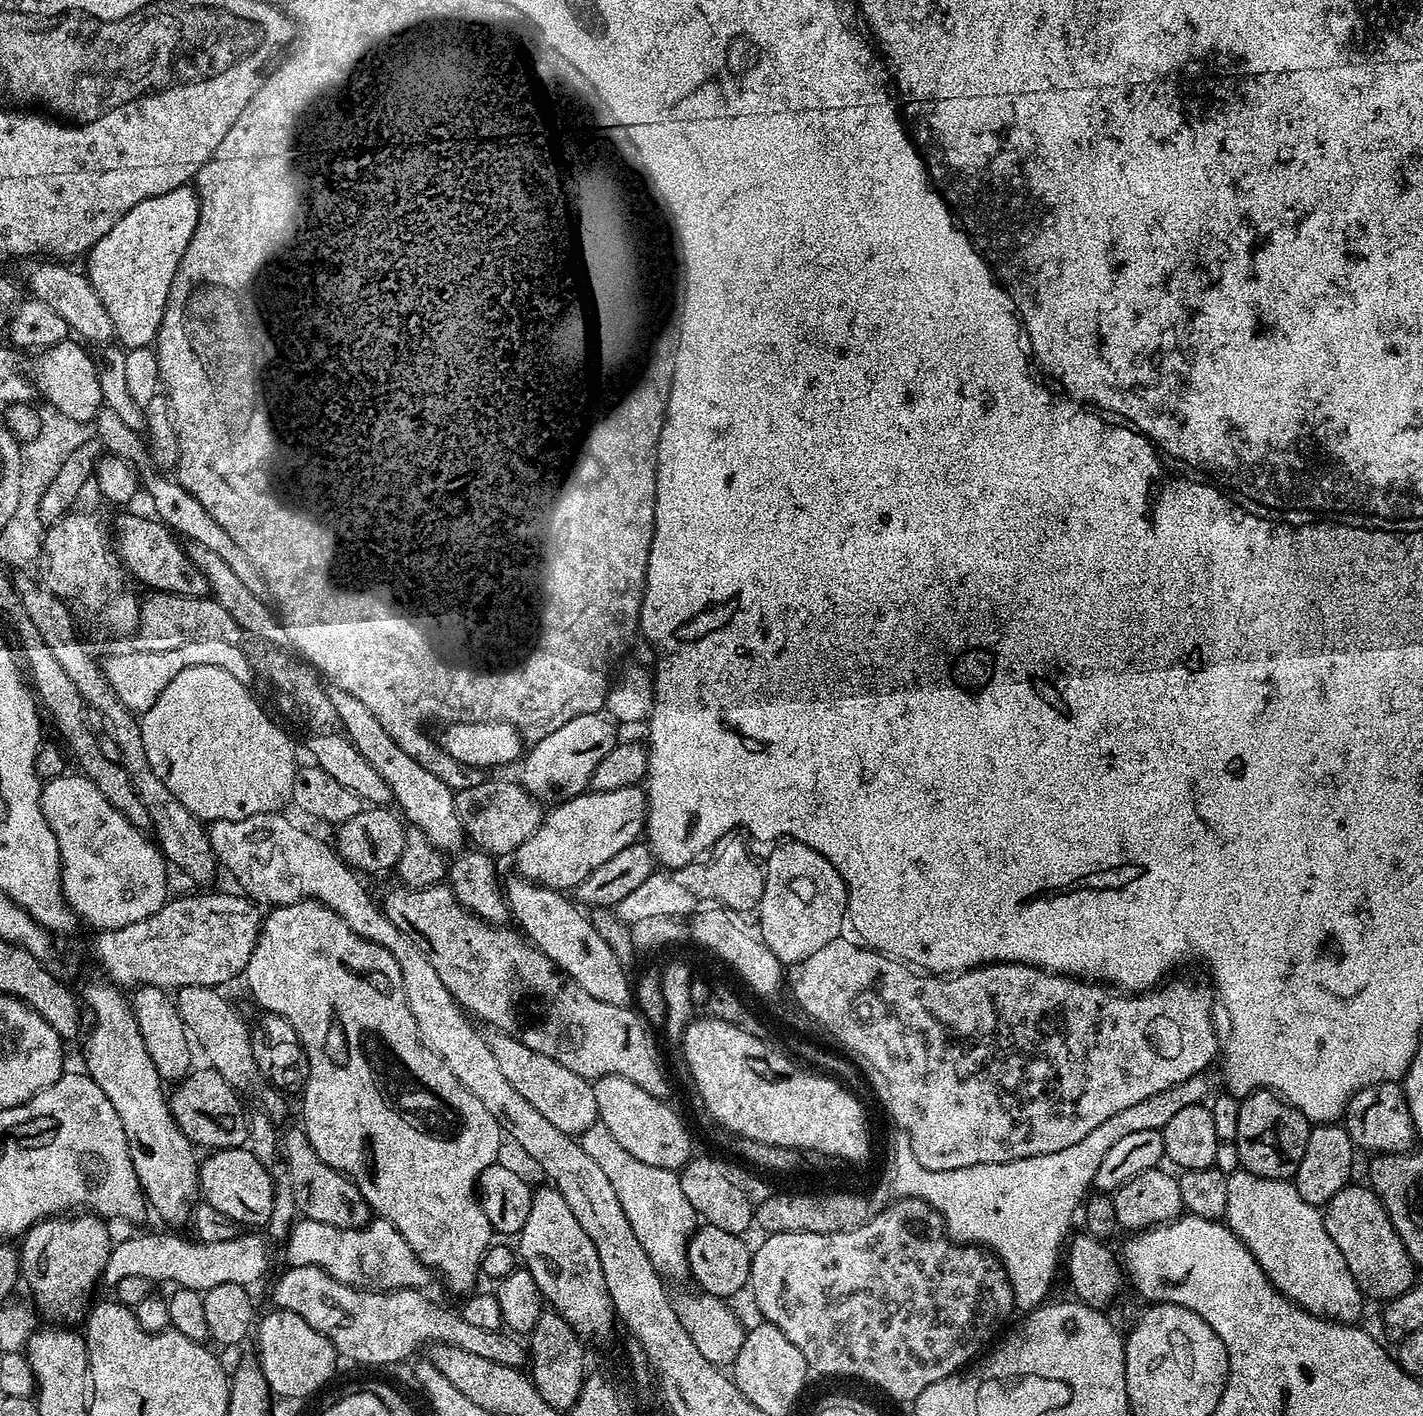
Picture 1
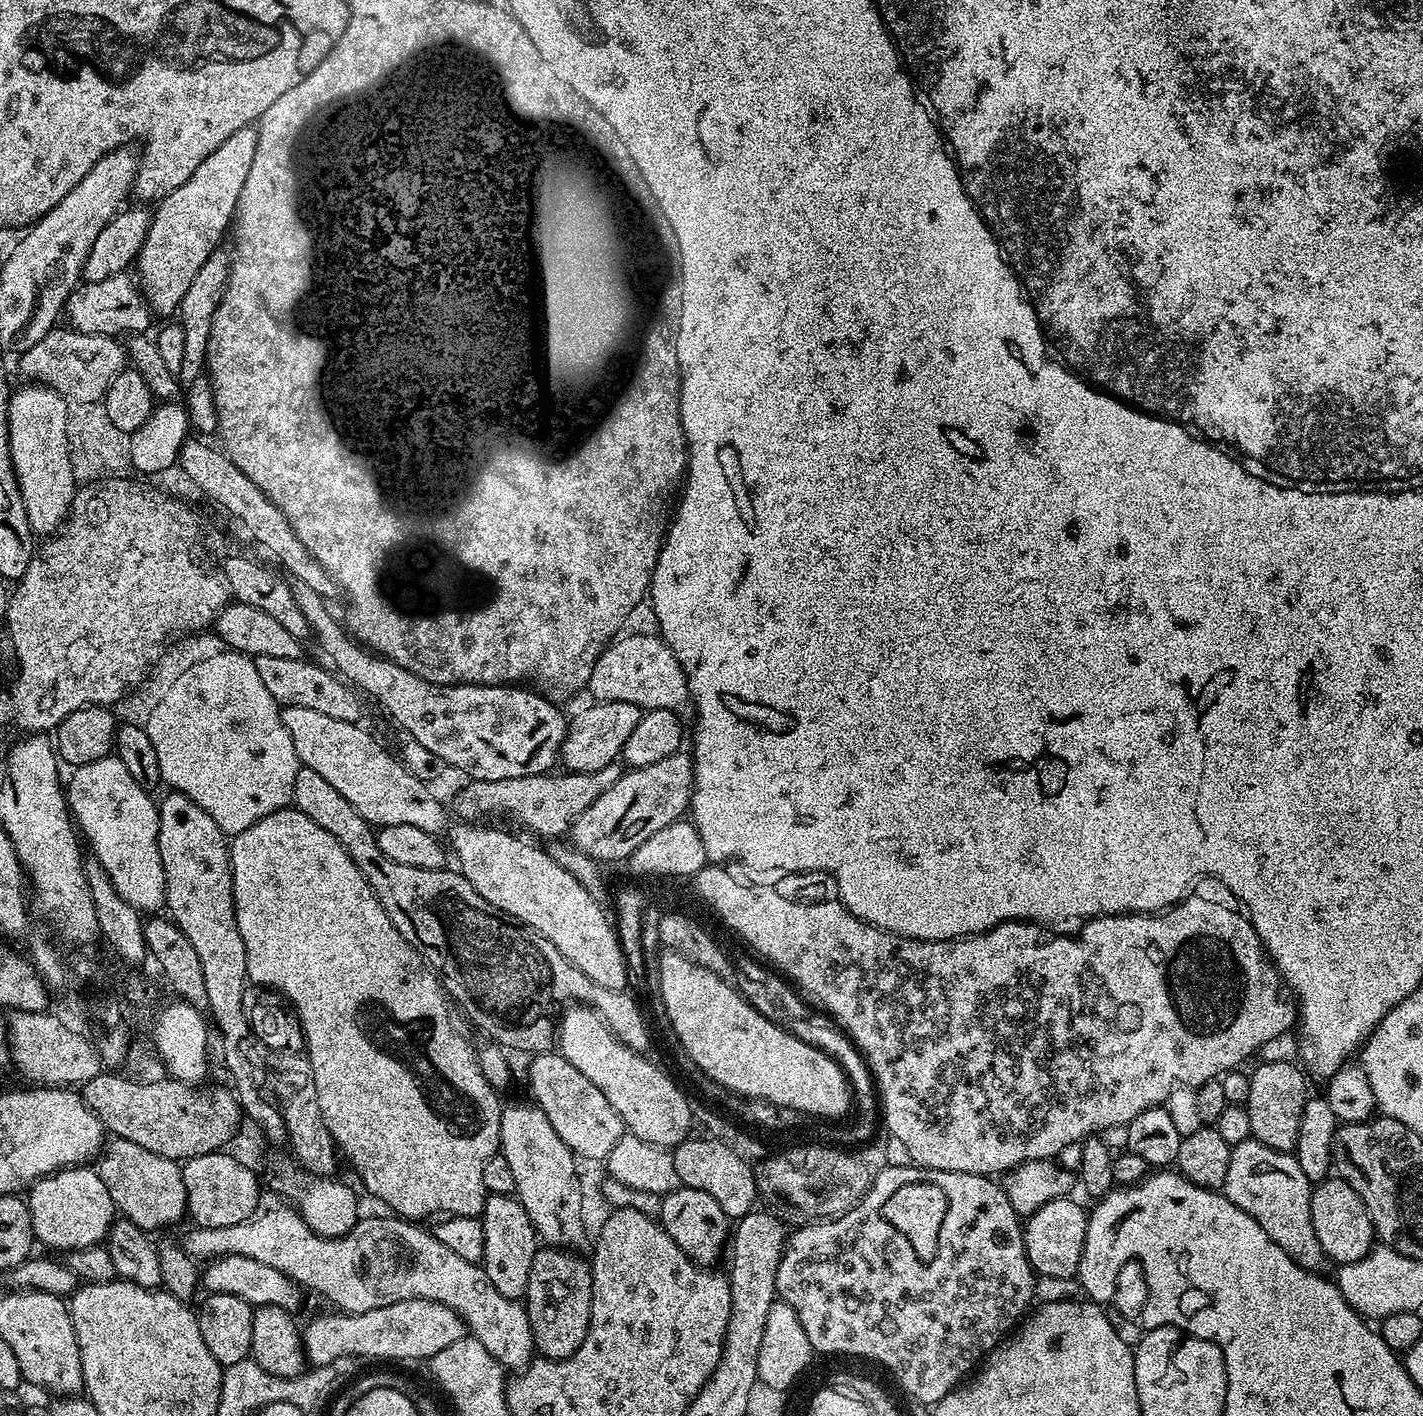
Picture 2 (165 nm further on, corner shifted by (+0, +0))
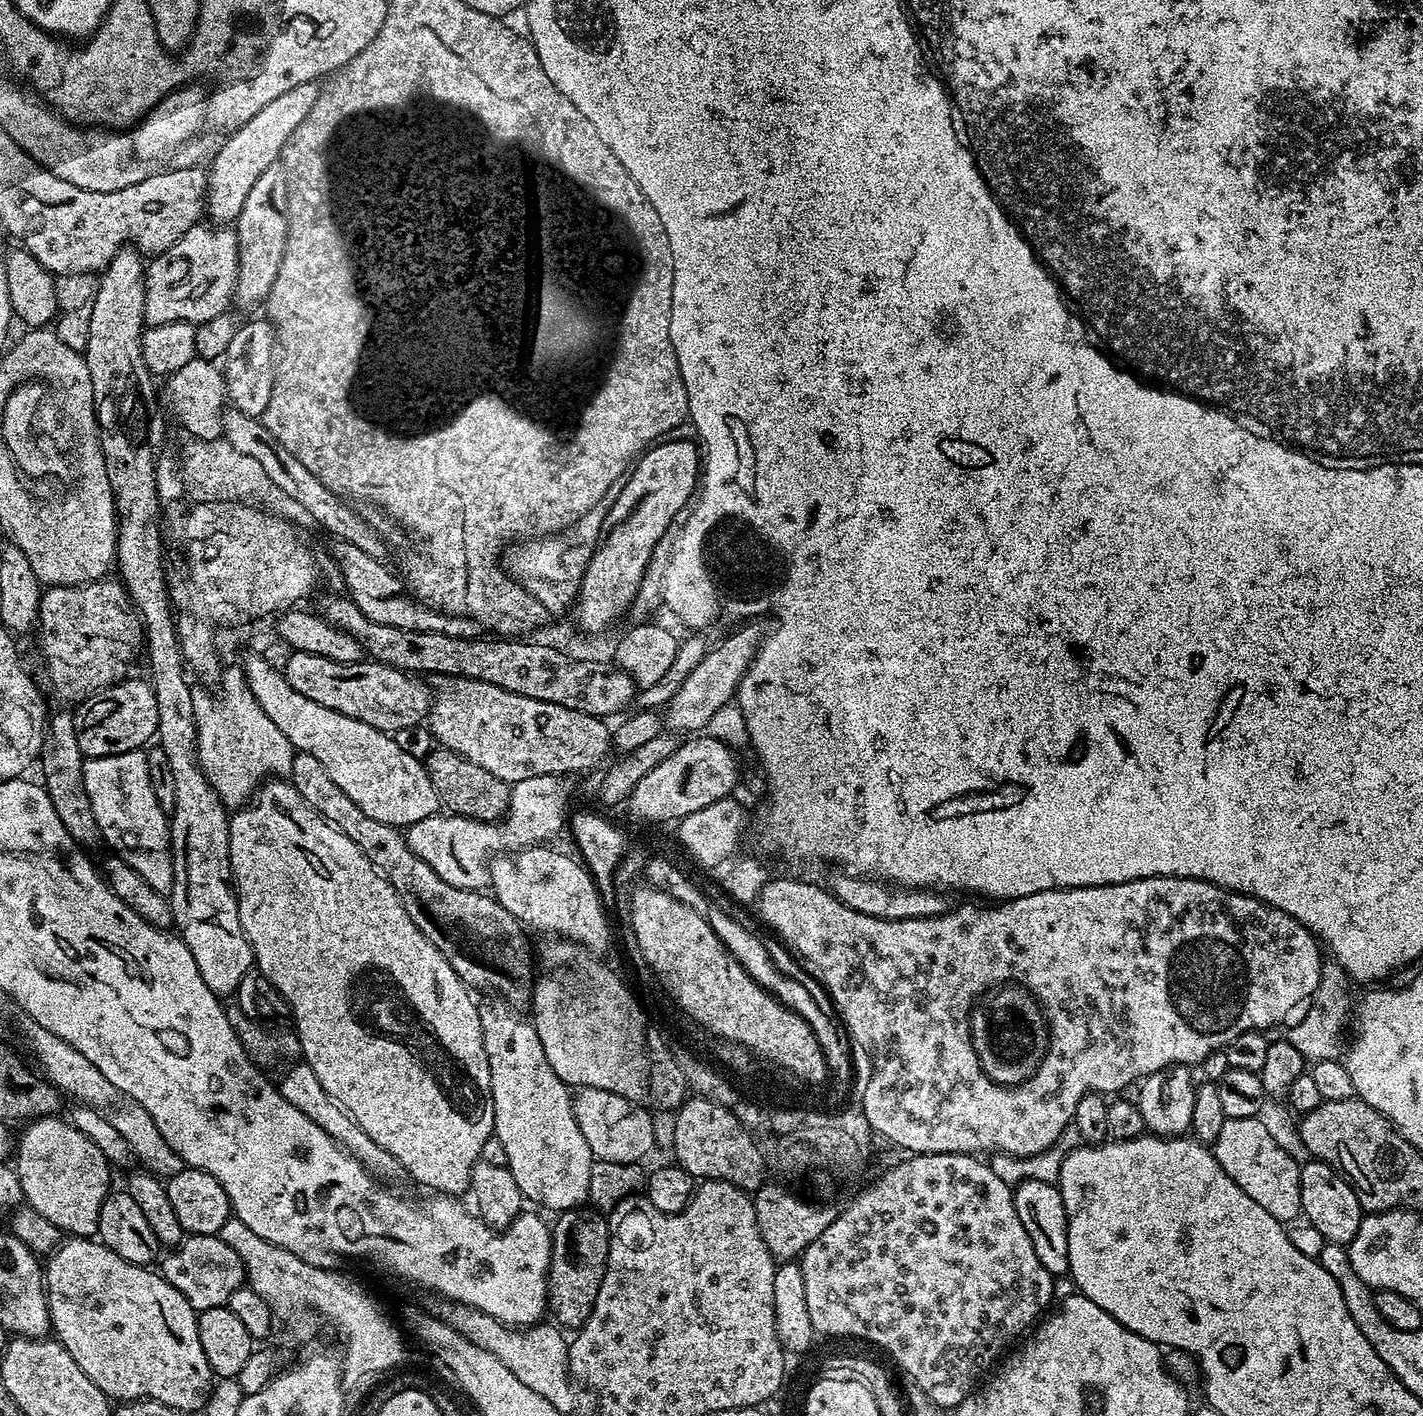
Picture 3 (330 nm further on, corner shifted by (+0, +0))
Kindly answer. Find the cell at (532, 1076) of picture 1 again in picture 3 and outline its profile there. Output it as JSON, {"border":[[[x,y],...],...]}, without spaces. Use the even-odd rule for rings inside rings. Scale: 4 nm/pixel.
{"border":[[[580,1088],[577,1093],[572,1102],[574,1118],[582,1130],[582,1138],[586,1138],[586,1146],[590,1146],[596,1160],[640,1164],[643,1156],[650,1155],[652,1148],[657,1147],[652,1125],[653,1113],[649,1109],[631,1104],[622,1098],[622,1094],[614,1094],[610,1090]]]}

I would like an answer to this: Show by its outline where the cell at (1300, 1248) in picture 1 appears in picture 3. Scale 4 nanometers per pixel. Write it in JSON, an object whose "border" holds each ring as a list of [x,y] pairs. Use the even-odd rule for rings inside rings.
{"border":[[[1250,1118],[1225,1120],[1222,1131],[1219,1132],[1216,1143],[1211,1145],[1211,1149],[1217,1162],[1222,1166],[1222,1170],[1226,1170],[1226,1174],[1230,1174],[1230,1178],[1234,1178],[1234,1182],[1238,1186],[1242,1186],[1242,1190],[1246,1190],[1246,1194],[1250,1194],[1250,1198],[1254,1198],[1254,1202],[1258,1202],[1258,1206],[1262,1206],[1262,1210],[1266,1210],[1266,1214],[1270,1214],[1278,1221],[1289,1222],[1288,1220],[1301,1215],[1301,1165],[1296,1164],[1295,1158],[1272,1137],[1271,1130],[1262,1121],[1263,1119],[1260,1118],[1254,1120]]]}

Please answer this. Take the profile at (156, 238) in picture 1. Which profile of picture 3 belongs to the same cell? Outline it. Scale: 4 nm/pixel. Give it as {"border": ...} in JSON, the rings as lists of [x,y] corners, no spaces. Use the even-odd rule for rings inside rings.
{"border":[[[315,83],[299,84],[294,90],[286,90],[286,94],[278,94],[274,102],[266,102],[250,122],[235,129],[225,144],[216,149],[210,161],[208,173],[208,195],[206,197],[207,215],[212,215],[217,225],[231,225],[242,210],[242,202],[246,202],[246,194],[250,194],[250,186],[258,182],[258,174],[269,171],[279,161],[280,151],[286,146],[290,134],[310,114],[318,95]]]}

